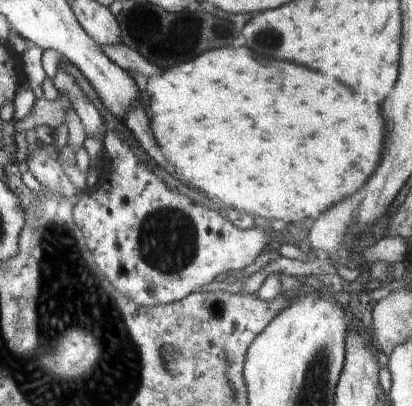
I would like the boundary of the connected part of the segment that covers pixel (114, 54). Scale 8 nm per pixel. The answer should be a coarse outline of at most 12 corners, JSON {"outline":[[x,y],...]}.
{"outline":[[123,43],[100,46],[101,52],[130,74],[148,79],[161,69]]}

